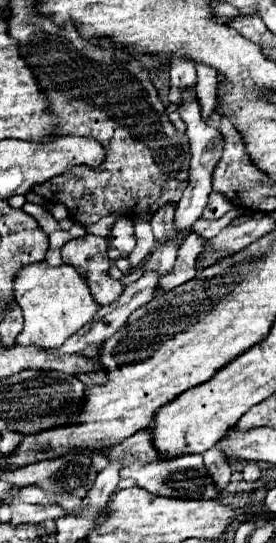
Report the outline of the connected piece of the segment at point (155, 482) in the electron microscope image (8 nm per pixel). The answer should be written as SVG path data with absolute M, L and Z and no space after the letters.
M148 429L138 431L136 435L130 437L130 441L124 441L112 449L106 451L108 457L114 461L120 455L120 477L134 479L138 487L148 489L154 495L162 497L182 497L182 499L218 499L220 491L216 489L214 481L208 477L202 455L184 455L176 459L160 459L156 449L152 447L152 435Z

